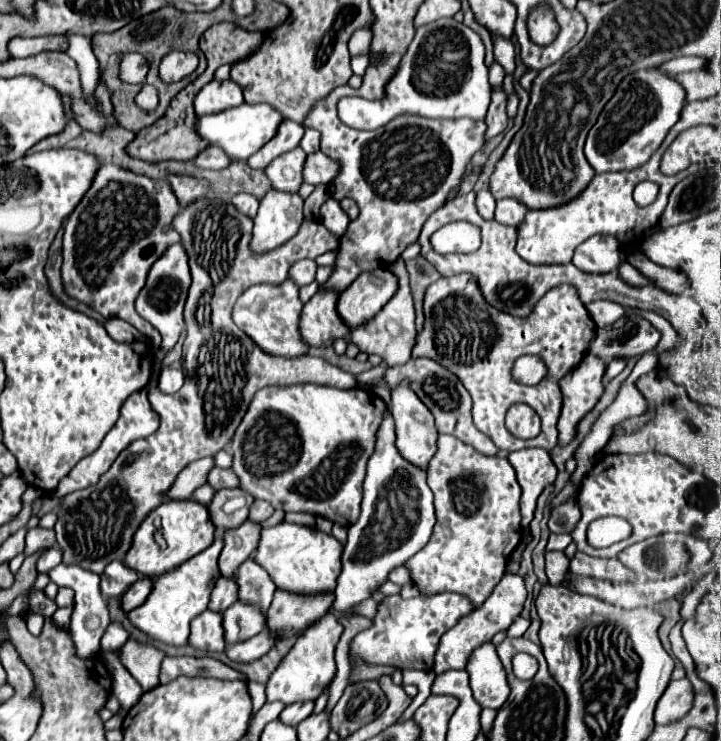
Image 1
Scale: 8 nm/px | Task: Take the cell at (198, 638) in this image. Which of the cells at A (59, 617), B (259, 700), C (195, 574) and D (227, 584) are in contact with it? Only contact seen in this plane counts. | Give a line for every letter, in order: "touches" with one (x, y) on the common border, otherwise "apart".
A: apart
B: apart
C: touches (189, 625)
D: touches (215, 611)

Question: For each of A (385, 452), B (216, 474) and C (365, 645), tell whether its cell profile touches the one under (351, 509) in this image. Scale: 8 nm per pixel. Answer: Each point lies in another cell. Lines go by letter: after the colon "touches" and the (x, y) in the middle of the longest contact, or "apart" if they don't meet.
A: touches (366, 469)
B: touches (237, 476)
C: apart

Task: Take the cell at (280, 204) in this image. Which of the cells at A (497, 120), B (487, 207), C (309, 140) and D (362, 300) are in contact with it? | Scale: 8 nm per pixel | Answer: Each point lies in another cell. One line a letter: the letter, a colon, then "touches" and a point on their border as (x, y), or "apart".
A: apart
B: apart
C: apart
D: apart

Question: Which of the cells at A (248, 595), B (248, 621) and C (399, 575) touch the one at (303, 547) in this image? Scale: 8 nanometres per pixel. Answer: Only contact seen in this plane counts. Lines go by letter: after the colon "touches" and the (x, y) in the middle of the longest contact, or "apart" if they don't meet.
A: touches (266, 571)
B: apart
C: apart

